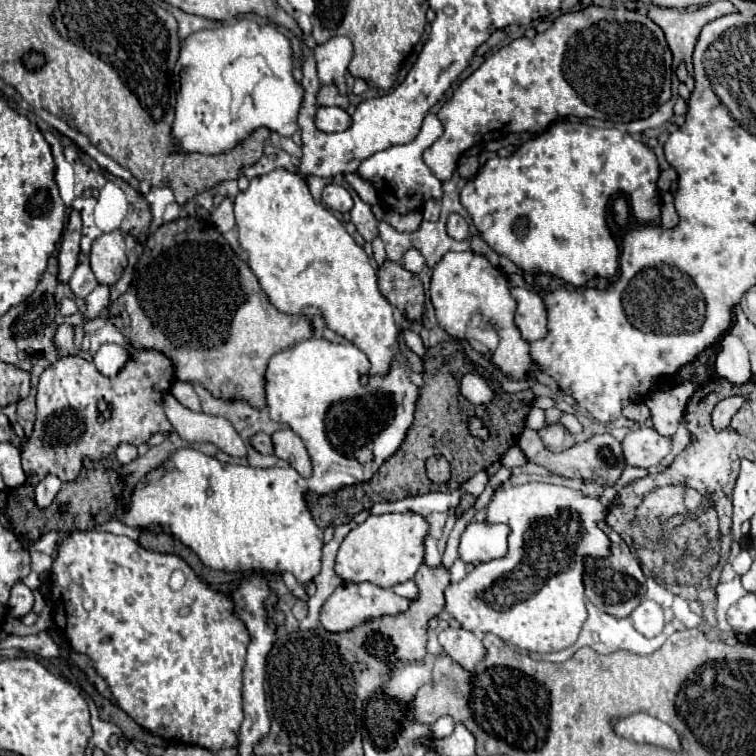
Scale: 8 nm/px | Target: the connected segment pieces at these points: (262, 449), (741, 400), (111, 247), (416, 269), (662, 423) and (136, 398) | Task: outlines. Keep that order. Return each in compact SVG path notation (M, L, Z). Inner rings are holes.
M267 433L255 435L255 437L251 439L251 445L253 445L261 455L273 455L273 441L271 441L271 435L267 435Z
M741 395L741 397L727 397L720 401L713 410L713 427L717 431L725 429L732 417L741 409L741 405L747 403L747 397Z
M111 231L95 239L91 245L89 261L91 261L91 271L97 277L97 283L107 287L115 285L127 267L123 233Z
M407 251L407 253L405 253L403 267L405 267L407 271L411 271L411 273L419 275L419 273L421 273L421 269L423 269L423 263L425 263L425 259L423 259L423 255L421 255L419 251Z
M685 381L667 391L657 391L645 401L645 405L651 411L651 421L661 435L671 437L677 431L685 413L685 405L693 395L693 391L695 391L695 385Z
M139 351L117 377L109 379L97 367L77 355L61 357L49 365L37 385L37 421L25 447L21 447L21 467L27 485L37 485L47 475L57 475L63 483L75 481L81 461L109 457L121 443L143 445L159 431L173 433L173 425L163 411L163 395L171 389L175 375L173 361L159 351ZM71 411L73 417L65 413Z

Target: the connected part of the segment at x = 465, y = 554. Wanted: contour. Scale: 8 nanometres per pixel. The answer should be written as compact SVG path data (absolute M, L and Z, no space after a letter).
M473 521L461 535L459 557L465 563L479 565L507 555L507 537L511 529L507 525L491 525L487 521Z

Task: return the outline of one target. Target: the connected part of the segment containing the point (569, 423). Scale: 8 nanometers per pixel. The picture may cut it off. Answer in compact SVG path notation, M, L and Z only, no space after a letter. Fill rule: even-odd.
M563 413L561 418L563 426L572 434L578 435L582 432L582 426L576 417L572 414Z

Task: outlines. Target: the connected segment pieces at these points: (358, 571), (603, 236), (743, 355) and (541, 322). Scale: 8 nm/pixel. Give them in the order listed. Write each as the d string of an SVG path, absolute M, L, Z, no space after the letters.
M417 513L371 515L365 523L357 525L343 539L335 561L335 573L347 583L369 581L383 589L391 589L397 583L405 583L415 577L419 565L423 563L423 539L427 531L427 521Z
M557 121L553 125L549 125L543 133L531 137L527 143L523 143L511 157L493 157L489 159L479 173L467 181L465 189L461 191L461 205L467 209L467 213L473 219L473 225L477 227L479 235L487 241L487 245L491 249L495 249L499 255L505 255L507 259L511 259L513 263L517 263L523 271L541 271L541 273L551 273L559 279L563 279L569 285L585 285L589 279L593 277L605 277L611 279L617 275L619 269L620 248L616 234L613 233L611 224L609 224L609 207L611 201L617 197L625 197L629 207L631 207L631 217L637 223L651 223L655 219L659 219L659 191L657 191L657 181L659 181L659 163L655 153L643 143L633 139L629 133L623 133L616 127L597 129L591 125L583 125L583 123L571 123L571 121Z
M727 333L719 343L715 371L719 377L727 379L733 385L743 385L743 383L751 381L751 367L749 367L747 349L733 333Z
M513 287L513 299L517 301L515 323L521 329L525 341L537 341L547 335L547 309L543 299L529 289Z

